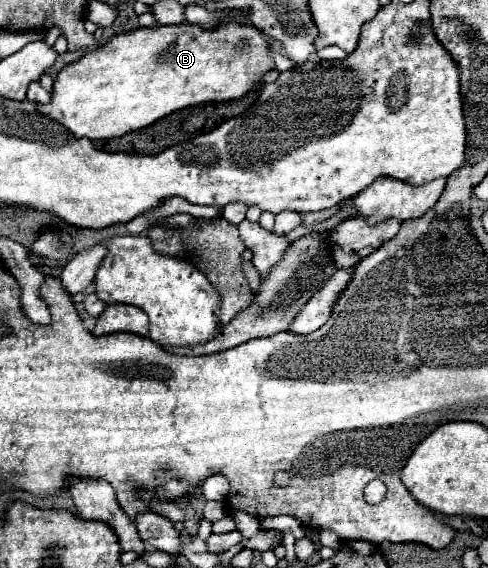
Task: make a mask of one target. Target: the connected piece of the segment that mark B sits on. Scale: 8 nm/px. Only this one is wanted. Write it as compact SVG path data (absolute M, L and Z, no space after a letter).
M229 21L229 23L219 23L213 31L205 31L201 29L199 25L189 25L189 23L183 23L183 25L157 25L157 27L139 27L139 29L133 29L133 31L127 31L127 33L117 33L113 37L107 39L105 45L93 49L93 51L87 51L81 59L65 65L57 77L55 77L55 83L53 83L53 91L51 91L51 101L49 103L39 103L37 109L43 111L43 115L59 121L61 125L65 125L75 137L87 137L87 139L111 139L111 137L121 137L129 131L137 131L137 129L143 129L151 123L155 123L157 119L173 113L173 111L179 111L179 109L185 109L185 107L193 107L193 105L199 105L199 103L209 103L209 101L231 101L231 99L239 99L241 95L245 95L255 83L259 83L263 79L263 75L275 67L273 59L267 55L267 41L265 41L265 35L261 35L251 23L235 23L235 21Z

